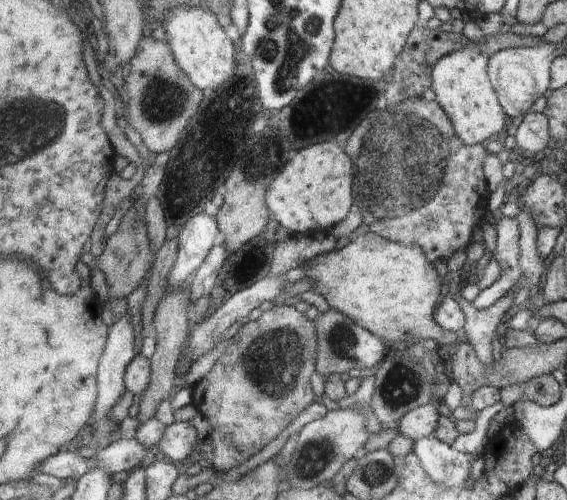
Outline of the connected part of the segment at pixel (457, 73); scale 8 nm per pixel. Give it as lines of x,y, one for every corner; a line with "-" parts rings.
473,44
465,50
456,51
441,58
434,66
431,72
431,85
435,95
436,102
443,108
443,111
453,122
454,130
457,136
466,145
484,145
485,140
489,140
493,134
501,132
505,128
505,114
501,110
501,104
497,102
497,92
493,84
489,84
490,78
487,78
487,58
483,56
483,50
479,44

